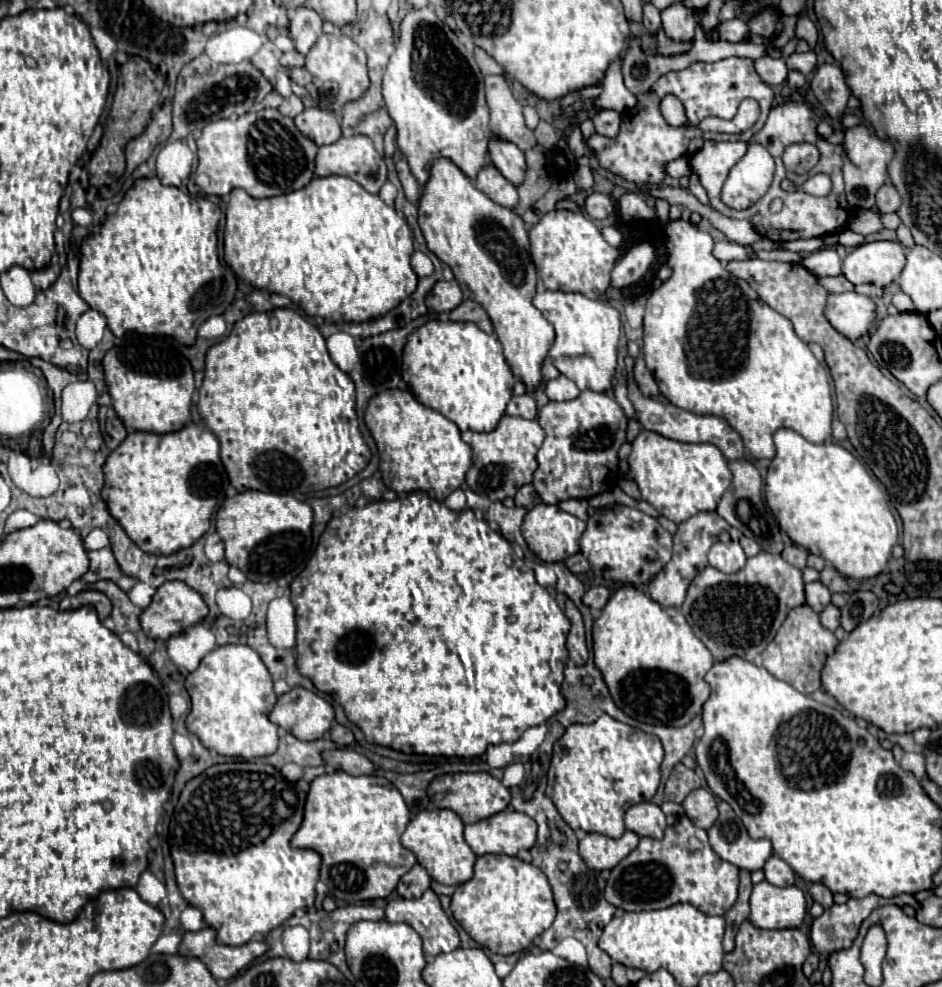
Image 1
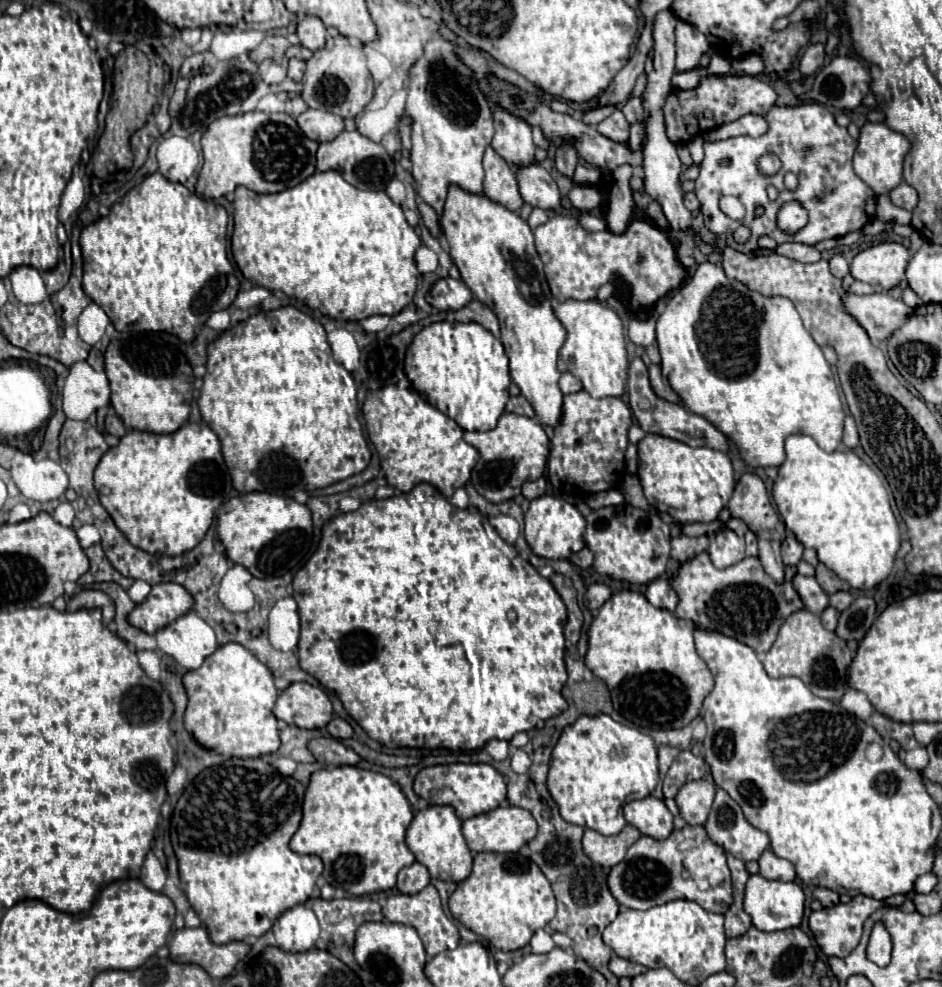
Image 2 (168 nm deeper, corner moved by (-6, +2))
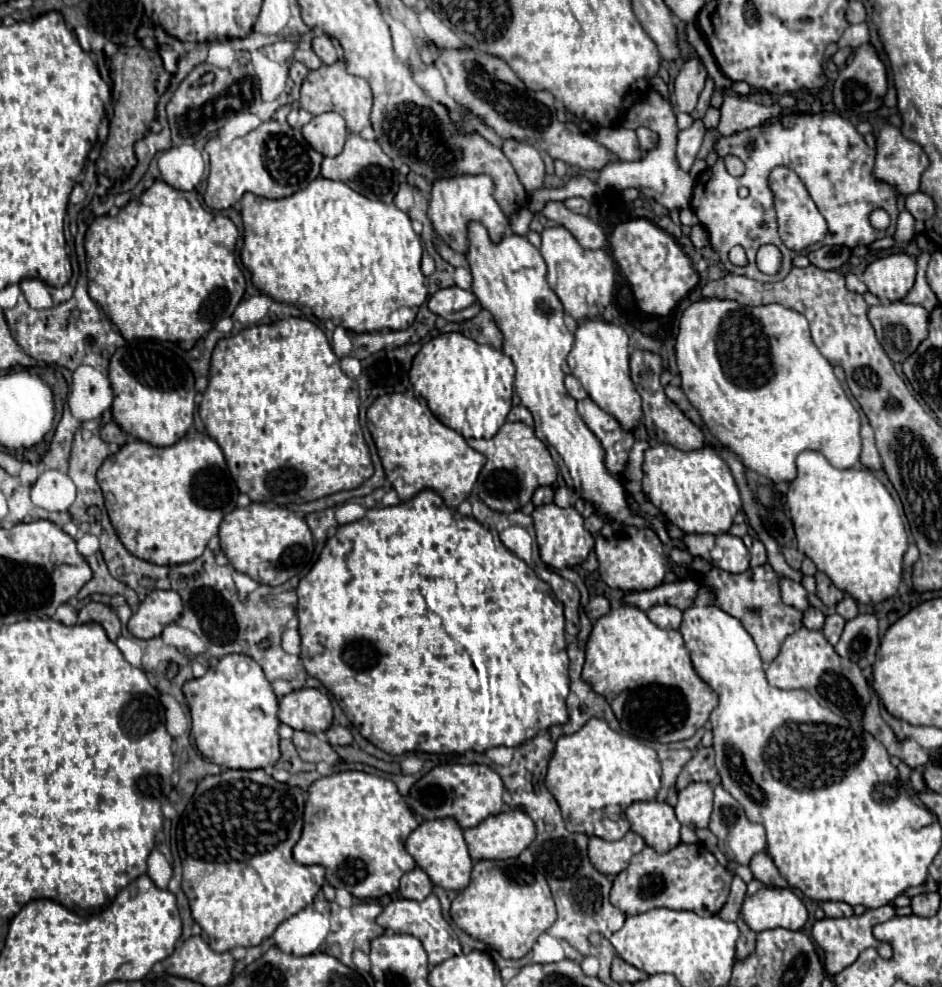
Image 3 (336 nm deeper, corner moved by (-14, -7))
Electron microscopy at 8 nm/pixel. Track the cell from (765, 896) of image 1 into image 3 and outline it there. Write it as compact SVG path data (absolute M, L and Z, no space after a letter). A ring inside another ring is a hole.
M754 879L748 883L746 899L742 905L746 925L760 933L768 929L800 931L808 921L806 905L790 889L776 889Z

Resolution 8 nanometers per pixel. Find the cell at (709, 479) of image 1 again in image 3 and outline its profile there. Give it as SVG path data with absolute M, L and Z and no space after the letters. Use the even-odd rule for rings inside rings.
M656 445L644 453L644 495L684 533L726 533L740 511L740 493L728 463L712 449L680 451L672 445Z

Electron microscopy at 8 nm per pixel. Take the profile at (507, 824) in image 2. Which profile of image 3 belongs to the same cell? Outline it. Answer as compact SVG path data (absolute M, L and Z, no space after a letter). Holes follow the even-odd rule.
M520 809L502 811L498 815L492 815L492 817L484 819L478 827L464 831L464 839L468 843L470 857L474 861L518 857L534 841L534 837L536 837L536 825L534 825L534 821L524 811L520 811Z

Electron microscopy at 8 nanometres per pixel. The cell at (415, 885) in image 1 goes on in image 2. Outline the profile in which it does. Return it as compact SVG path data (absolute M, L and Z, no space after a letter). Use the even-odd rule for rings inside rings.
M414 862L412 866L406 866L398 872L396 888L402 894L418 894L428 884L430 884L430 874L428 874L426 866L422 866L420 862Z

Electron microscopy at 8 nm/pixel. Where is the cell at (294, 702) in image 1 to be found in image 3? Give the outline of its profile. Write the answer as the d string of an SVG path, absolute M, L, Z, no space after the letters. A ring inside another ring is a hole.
M298 689L280 699L278 719L296 731L316 735L332 725L332 703L318 689Z

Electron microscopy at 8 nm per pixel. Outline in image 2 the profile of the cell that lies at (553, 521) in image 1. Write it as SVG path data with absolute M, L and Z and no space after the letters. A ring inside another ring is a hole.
M544 494L530 502L530 508L526 512L524 534L526 534L528 546L532 548L532 552L536 556L558 560L558 558L570 558L572 554L576 554L584 548L584 528L586 528L586 520L576 510L574 504L570 504L562 498Z

